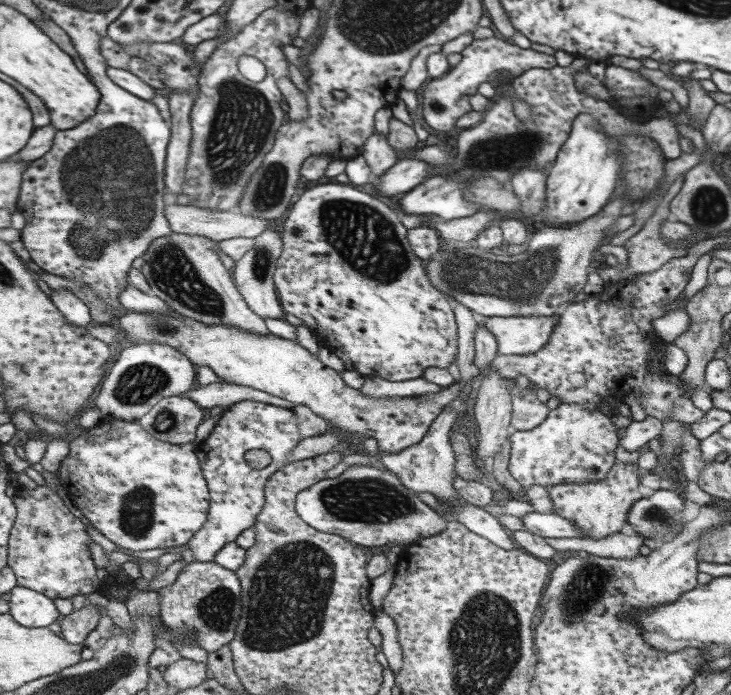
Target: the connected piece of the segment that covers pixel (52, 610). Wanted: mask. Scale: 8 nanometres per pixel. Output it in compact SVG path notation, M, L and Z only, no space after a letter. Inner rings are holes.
M17 585L8 601L14 619L29 628L51 626L61 616L57 601L35 589Z

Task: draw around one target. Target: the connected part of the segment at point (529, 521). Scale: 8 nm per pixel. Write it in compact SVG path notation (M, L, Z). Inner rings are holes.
M535 511L522 516L521 522L527 532L547 538L581 538L577 525L557 514L542 514Z

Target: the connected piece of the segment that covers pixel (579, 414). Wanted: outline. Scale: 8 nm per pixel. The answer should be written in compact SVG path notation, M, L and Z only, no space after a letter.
M558 404L537 427L511 431L507 469L523 488L539 484L548 488L565 483L589 483L606 478L607 470L617 462L617 428L601 411L585 410L579 404Z

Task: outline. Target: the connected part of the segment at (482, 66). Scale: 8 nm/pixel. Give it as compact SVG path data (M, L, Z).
M495 37L472 39L460 52L459 63L453 65L447 74L433 78L423 90L421 100L424 121L435 130L451 130L459 116L469 112L468 96L476 93L481 82L495 80L495 74L507 72L511 76L519 76L530 68L551 68L556 65L555 58L529 48L520 48L505 39Z

